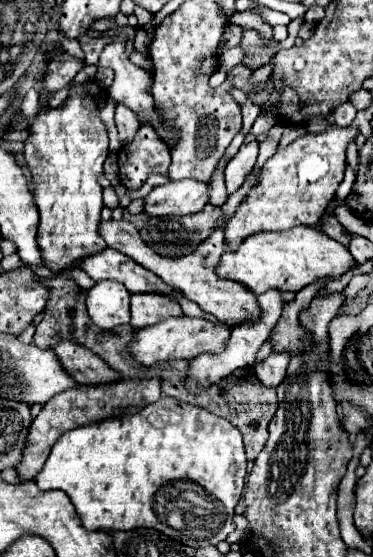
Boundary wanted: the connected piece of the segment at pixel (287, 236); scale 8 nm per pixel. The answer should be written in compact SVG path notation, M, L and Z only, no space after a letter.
M294 226L286 232L258 232L252 238L246 238L238 252L224 252L216 272L222 278L246 284L258 296L272 288L296 294L324 278L340 280L352 268L354 260L346 246L312 226Z

